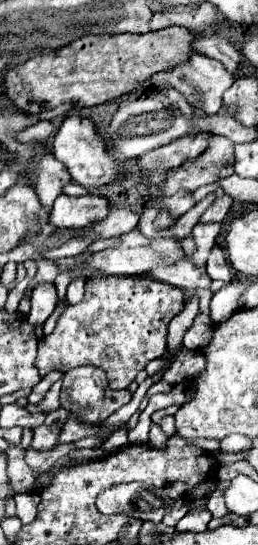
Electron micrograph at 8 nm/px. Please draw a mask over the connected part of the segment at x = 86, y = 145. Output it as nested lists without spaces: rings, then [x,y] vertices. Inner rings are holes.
[[[68,116],[52,138],[52,154],[68,168],[70,176],[82,186],[102,186],[108,182],[116,182],[120,176],[120,166],[112,156],[106,156],[106,146],[96,136],[94,124],[86,118]]]

